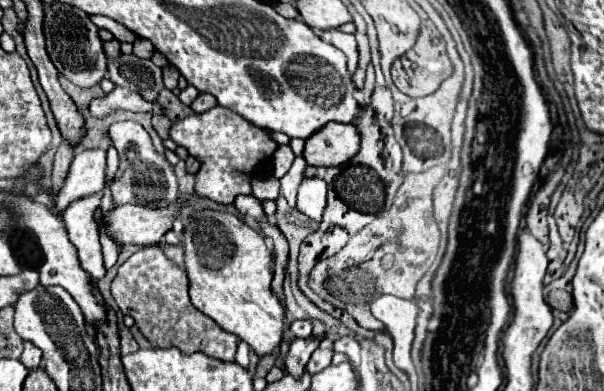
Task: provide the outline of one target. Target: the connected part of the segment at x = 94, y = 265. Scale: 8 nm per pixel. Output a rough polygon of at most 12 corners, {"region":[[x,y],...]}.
{"region":[[103,191],[63,211],[81,269],[93,279],[107,273],[95,211]]}

